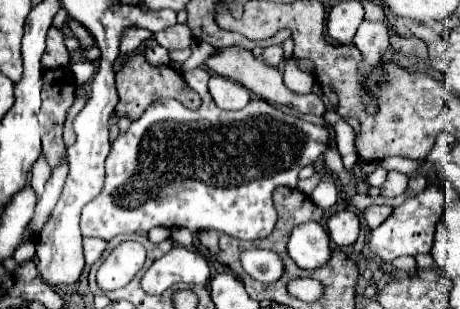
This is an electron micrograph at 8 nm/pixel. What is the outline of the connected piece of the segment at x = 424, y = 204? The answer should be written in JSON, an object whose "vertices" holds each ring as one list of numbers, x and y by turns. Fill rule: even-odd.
{"vertices":[[444,186,426,188,422,194,408,198,404,204,394,208,394,212,370,234,370,250,386,262,392,262,398,256,418,256,432,250,436,224,444,214]]}

